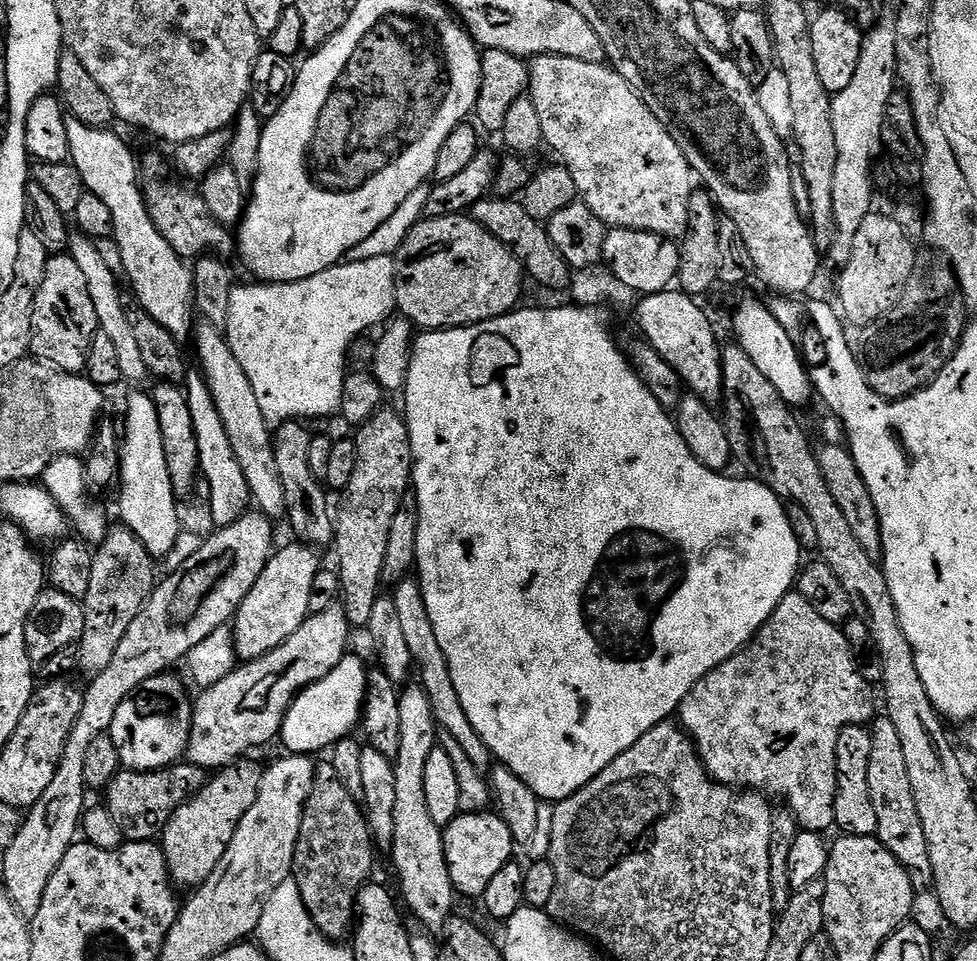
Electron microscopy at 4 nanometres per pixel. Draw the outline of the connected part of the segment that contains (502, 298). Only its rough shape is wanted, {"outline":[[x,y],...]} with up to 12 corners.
{"outline":[[471,215],[421,219],[396,262],[417,329],[505,316],[526,281]]}

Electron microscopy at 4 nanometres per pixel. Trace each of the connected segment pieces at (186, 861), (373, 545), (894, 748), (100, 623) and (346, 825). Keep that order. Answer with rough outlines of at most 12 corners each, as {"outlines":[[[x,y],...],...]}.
{"outlines":[[[221,768],[162,833],[168,874],[195,890],[254,806],[264,768]],[[399,411],[354,436],[358,466],[334,516],[344,610],[367,629],[386,541],[412,482]],[[887,714],[870,727],[875,837],[931,889],[930,846],[902,741]],[[125,526],[95,545],[78,668],[95,678],[158,583]],[[316,765],[292,876],[328,940],[353,931],[377,845]]]}

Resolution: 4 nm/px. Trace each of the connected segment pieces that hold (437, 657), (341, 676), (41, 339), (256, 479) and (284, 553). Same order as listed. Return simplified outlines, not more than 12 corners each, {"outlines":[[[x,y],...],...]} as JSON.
{"outlines":[[[419,579],[398,581],[399,613],[437,725],[480,772],[494,757],[458,698]],[[338,662],[297,693],[279,739],[317,754],[357,731],[366,668]],[[71,254],[34,302],[31,355],[83,373],[99,326]],[[194,328],[199,371],[255,507],[288,512],[274,432],[227,335]],[[277,547],[231,625],[241,661],[310,613],[317,549]]]}

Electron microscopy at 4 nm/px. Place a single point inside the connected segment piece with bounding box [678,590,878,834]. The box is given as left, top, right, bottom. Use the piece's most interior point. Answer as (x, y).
(769, 717)

